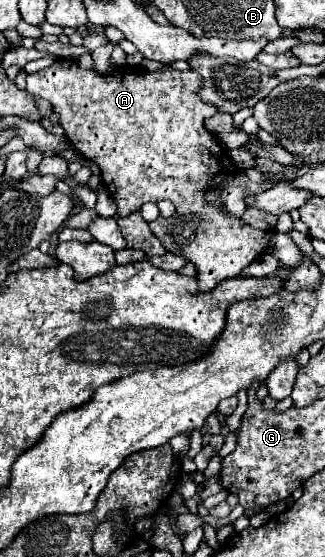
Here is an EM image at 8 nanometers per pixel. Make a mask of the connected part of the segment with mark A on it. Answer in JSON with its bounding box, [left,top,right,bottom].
[25,59,269,291]

